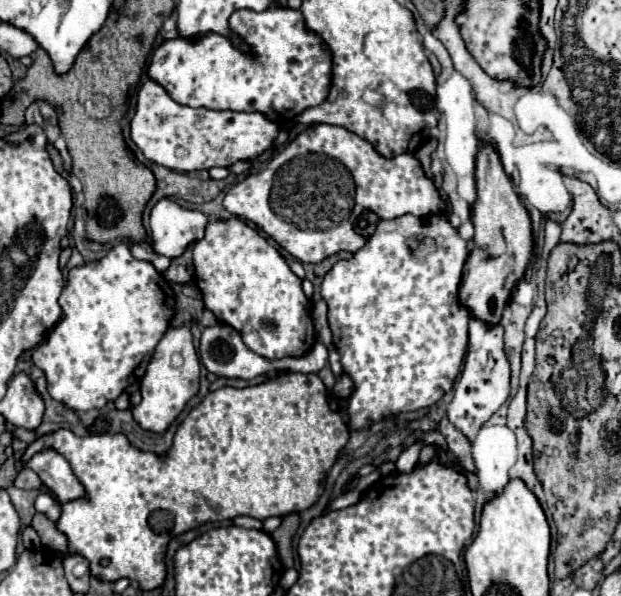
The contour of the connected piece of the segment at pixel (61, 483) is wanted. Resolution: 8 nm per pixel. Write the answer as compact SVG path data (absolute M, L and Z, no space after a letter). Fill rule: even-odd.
M46 448L32 454L26 466L40 476L40 480L48 486L48 490L54 492L58 502L68 502L84 496L84 488L74 476L68 460L56 450Z

